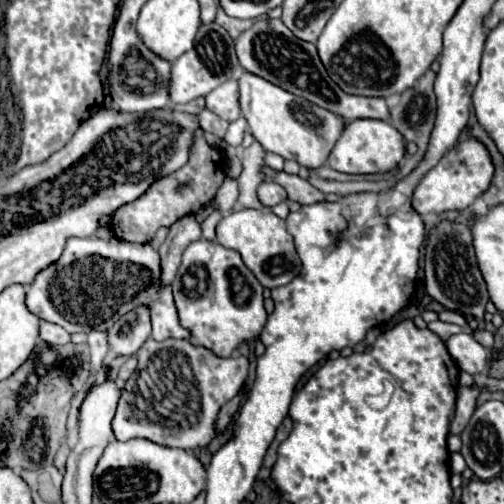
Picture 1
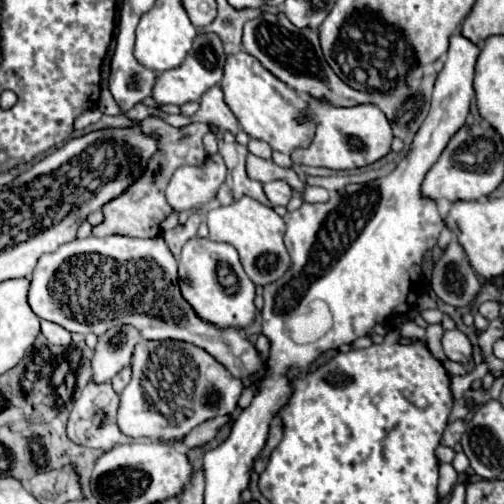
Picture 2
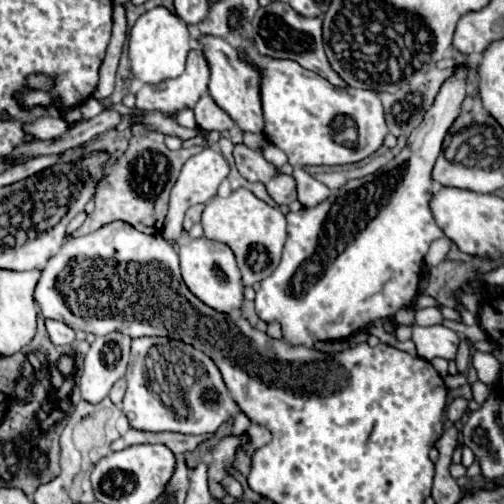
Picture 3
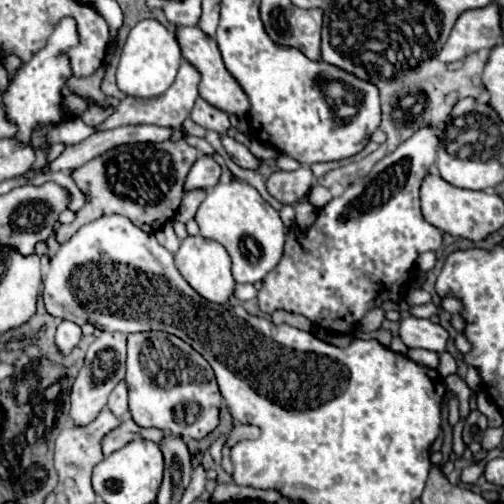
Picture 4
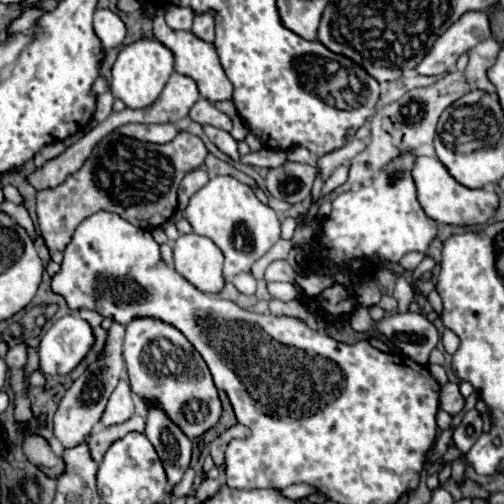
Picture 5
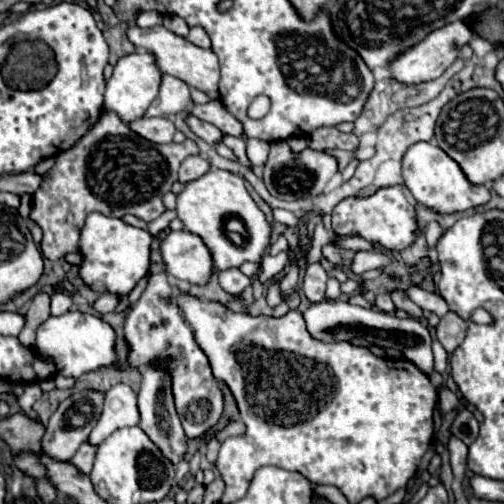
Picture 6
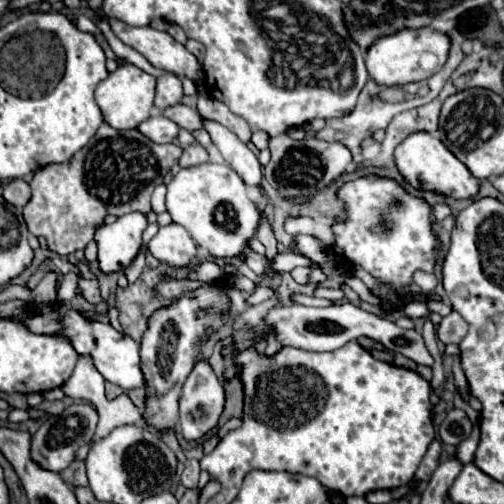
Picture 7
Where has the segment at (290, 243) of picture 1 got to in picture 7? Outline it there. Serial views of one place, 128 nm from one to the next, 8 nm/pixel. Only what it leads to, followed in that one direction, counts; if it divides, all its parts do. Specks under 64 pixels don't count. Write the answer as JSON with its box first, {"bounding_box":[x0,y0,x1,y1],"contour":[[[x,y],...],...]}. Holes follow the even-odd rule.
{"bounding_box":[166,162,268,274],"contour":[[[206,162],[194,168],[180,170],[168,184],[166,208],[172,220],[184,226],[198,246],[208,250],[218,260],[244,256],[250,270],[264,274],[268,258],[250,248],[252,238],[256,238],[260,214],[256,204],[246,194],[246,184],[234,172],[230,164]]]}

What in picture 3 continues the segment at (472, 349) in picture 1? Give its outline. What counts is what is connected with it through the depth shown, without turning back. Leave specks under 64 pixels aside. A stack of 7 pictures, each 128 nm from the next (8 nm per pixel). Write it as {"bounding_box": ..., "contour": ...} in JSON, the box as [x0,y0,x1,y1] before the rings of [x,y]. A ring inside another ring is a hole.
{"bounding_box":[412,324,460,360],"contour":[[[438,324],[438,326],[412,326],[412,340],[416,344],[418,356],[424,360],[432,360],[434,356],[454,360],[460,338],[454,330]]]}

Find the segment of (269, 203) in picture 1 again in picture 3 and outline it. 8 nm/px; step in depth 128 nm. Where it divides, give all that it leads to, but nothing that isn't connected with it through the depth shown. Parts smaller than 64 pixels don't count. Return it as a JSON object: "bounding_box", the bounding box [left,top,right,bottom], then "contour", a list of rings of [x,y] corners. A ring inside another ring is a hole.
{"bounding_box":[266,174,296,204],"contour":[[[280,174],[266,182],[266,190],[276,204],[290,204],[296,200],[296,184],[288,174]]]}

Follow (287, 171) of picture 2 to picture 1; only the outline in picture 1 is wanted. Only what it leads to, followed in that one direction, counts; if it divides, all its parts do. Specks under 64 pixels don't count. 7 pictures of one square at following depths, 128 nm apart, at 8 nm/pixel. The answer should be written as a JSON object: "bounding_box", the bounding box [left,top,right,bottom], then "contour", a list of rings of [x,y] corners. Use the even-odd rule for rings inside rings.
{"bounding_box":[264,168,326,206],"contour":[[[264,168],[264,172],[270,174],[272,180],[278,182],[288,192],[288,200],[292,200],[292,202],[308,206],[308,204],[318,204],[318,202],[326,200],[324,192],[320,192],[318,188],[314,188],[308,180],[304,180],[300,176],[292,176],[286,172],[274,172],[270,168]]]}

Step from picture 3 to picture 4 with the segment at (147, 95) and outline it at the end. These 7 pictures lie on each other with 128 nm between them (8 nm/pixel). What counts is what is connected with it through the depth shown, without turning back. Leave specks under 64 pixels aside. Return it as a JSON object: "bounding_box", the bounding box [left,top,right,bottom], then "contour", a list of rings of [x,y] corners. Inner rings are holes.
{"bounding_box":[98,60,200,130],"contour":[[[184,60],[174,84],[164,94],[154,96],[152,100],[140,100],[134,96],[126,96],[122,104],[116,108],[116,112],[98,126],[98,130],[108,130],[116,126],[126,126],[126,124],[156,124],[156,126],[168,126],[168,128],[178,130],[192,112],[192,104],[198,98],[198,84],[200,84],[200,72],[196,72],[196,68],[192,68],[192,64]]]}

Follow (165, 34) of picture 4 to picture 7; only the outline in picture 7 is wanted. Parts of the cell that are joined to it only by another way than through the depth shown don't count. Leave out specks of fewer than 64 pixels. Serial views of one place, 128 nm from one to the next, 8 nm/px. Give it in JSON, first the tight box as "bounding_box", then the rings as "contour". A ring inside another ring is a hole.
{"bounding_box":[96,64,156,128],"contour":[[[120,64],[116,72],[112,72],[106,80],[102,80],[96,88],[96,102],[104,114],[104,120],[116,128],[136,128],[140,122],[144,122],[152,114],[154,106],[154,92],[156,92],[156,78],[146,74],[144,70],[136,68],[134,64]]]}

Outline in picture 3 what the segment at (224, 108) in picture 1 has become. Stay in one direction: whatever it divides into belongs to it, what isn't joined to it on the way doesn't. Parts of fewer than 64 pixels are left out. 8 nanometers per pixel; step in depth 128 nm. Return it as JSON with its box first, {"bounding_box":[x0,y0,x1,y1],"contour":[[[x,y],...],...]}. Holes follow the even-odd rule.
{"bounding_box":[194,94,234,130],"contour":[[[204,94],[198,104],[194,106],[194,114],[196,114],[196,122],[198,126],[202,126],[204,130],[232,130],[234,128],[234,120],[212,100],[212,96]]]}

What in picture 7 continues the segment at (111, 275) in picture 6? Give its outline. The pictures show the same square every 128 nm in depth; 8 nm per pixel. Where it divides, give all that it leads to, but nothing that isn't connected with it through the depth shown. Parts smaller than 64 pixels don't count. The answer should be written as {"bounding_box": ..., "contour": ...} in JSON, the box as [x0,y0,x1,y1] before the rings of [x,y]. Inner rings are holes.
{"bounding_box":[94,212,146,272],"contour":[[[132,212],[114,224],[100,224],[94,232],[98,244],[98,266],[102,272],[124,272],[136,258],[146,230],[146,216]]]}

